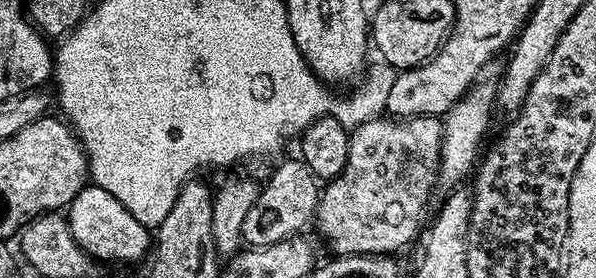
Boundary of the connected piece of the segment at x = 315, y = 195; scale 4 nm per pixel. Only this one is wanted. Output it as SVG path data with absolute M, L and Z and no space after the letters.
M302 160L281 163L272 172L271 179L262 183L257 204L249 208L249 216L245 216L244 243L251 248L266 248L306 231L303 229L312 225L315 212L319 208L320 193L320 183Z

